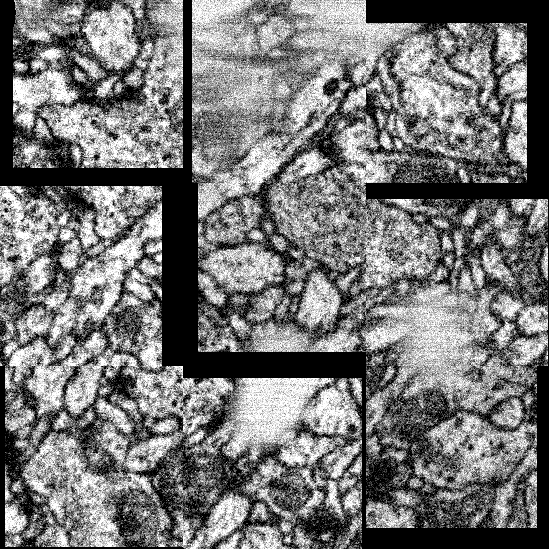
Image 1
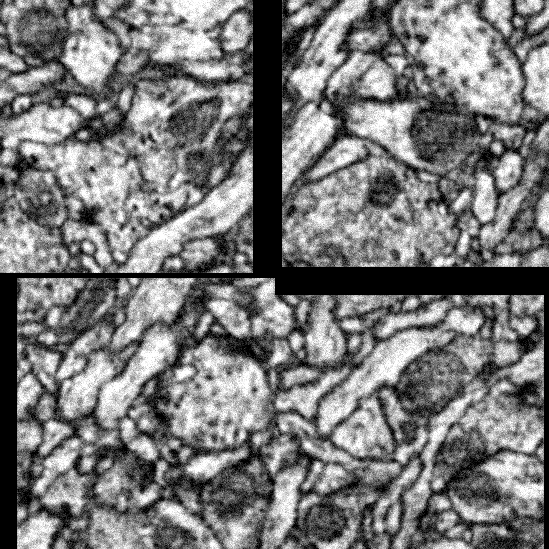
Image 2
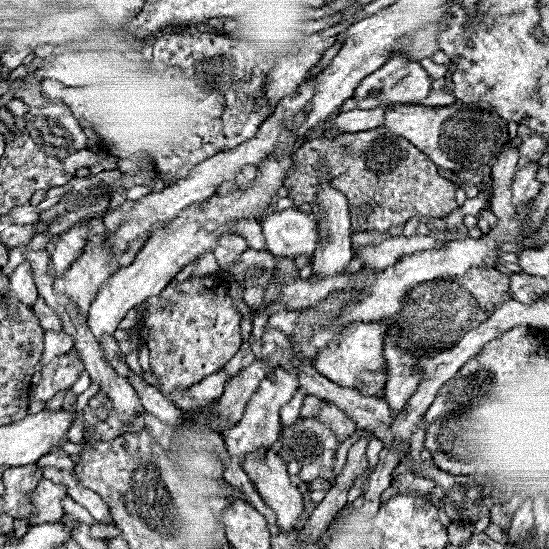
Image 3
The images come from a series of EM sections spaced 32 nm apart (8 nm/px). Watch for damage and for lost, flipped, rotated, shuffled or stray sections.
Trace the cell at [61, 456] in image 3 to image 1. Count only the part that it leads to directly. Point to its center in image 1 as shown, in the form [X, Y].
[37, 522]

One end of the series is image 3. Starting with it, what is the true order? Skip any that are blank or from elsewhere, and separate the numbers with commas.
3, 2, 1

